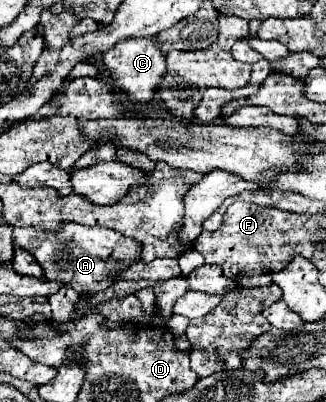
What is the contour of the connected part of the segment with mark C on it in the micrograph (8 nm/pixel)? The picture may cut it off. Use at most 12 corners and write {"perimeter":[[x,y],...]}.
{"perimeter":[[156,37],[122,39],[102,55],[112,89],[148,103],[166,73]]}

